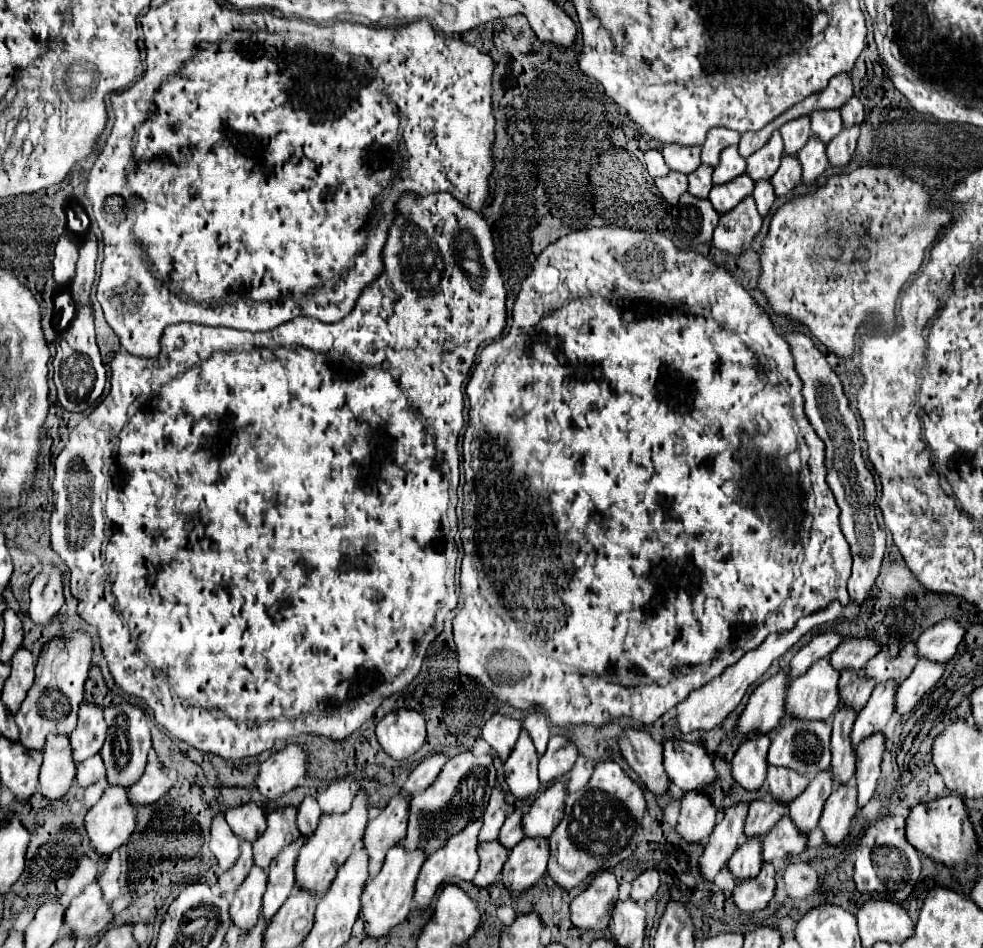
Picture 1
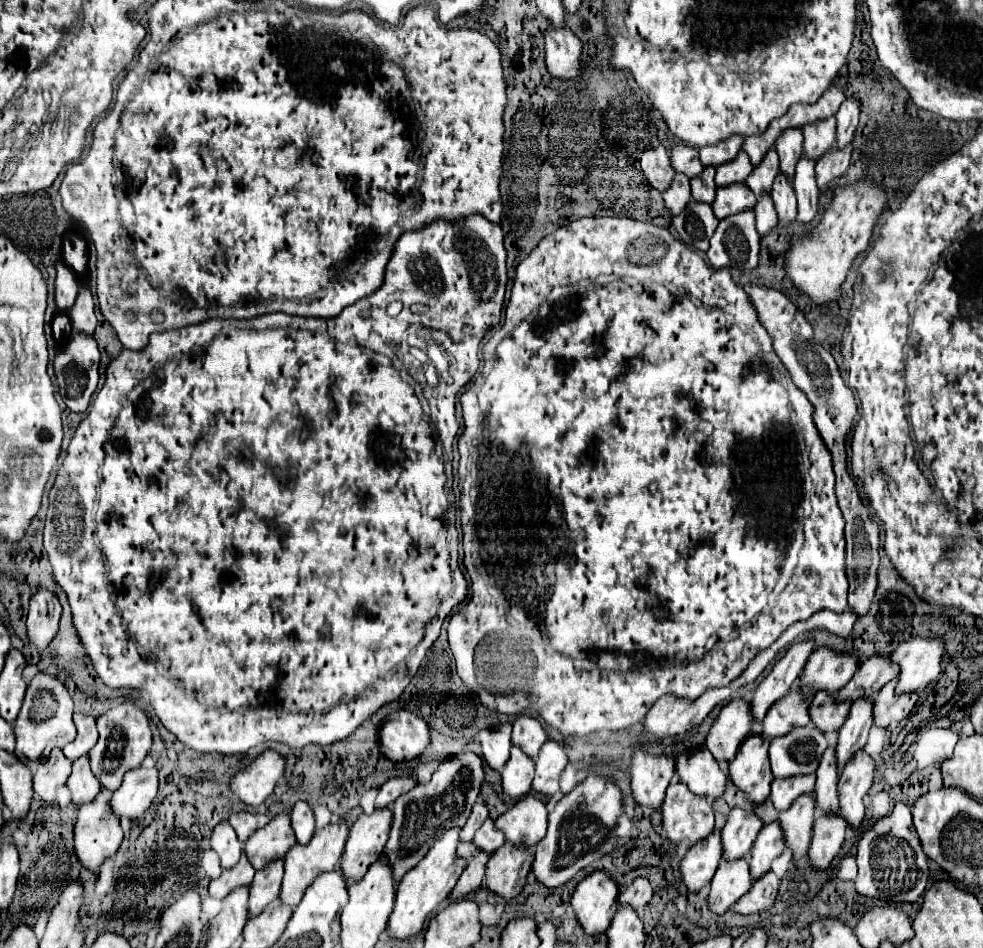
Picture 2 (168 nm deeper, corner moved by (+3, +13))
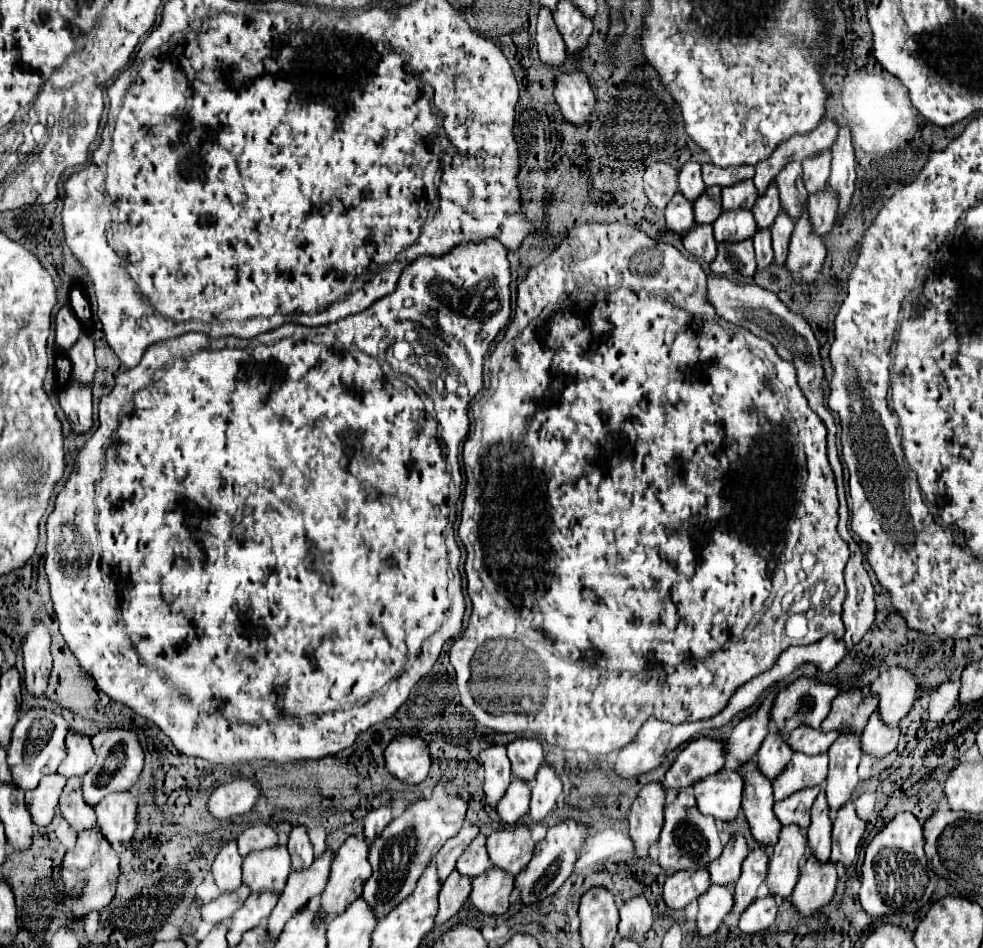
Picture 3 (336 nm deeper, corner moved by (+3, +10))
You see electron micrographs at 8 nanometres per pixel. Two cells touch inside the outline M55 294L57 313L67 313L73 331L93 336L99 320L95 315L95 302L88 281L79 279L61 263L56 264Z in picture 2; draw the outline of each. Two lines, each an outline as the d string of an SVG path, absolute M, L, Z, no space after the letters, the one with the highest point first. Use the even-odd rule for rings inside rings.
M61 263L56 264L55 294L57 313L69 313L73 304L76 303L77 293L79 292L81 281L74 275L73 271Z
M81 281L79 292L77 293L76 303L69 310L67 316L71 321L73 331L93 336L99 320L95 315L95 302L93 302L88 281Z

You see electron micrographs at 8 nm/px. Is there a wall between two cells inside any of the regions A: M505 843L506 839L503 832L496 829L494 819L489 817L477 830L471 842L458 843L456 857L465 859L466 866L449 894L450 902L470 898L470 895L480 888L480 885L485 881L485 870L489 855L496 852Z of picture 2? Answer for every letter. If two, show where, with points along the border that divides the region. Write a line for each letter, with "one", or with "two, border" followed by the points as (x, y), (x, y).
A: two, border (471, 840), (479, 849), (489, 854)

